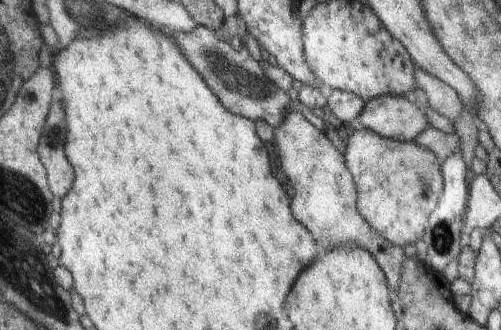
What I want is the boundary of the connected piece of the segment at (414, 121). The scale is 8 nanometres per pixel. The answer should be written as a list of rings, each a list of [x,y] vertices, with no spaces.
[[[383,95],[367,100],[359,122],[386,139],[413,142],[426,130],[427,117],[412,98]]]

